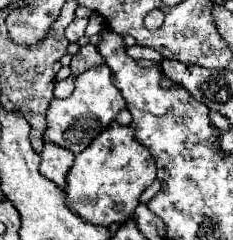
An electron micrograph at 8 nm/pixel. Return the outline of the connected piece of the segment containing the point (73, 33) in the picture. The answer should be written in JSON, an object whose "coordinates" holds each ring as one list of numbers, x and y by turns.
{"coordinates":[[74,18,70,22,70,26,66,28,66,32,64,32,66,38,68,38,68,42,76,42,78,38,82,38,86,24,88,24,88,18]]}

